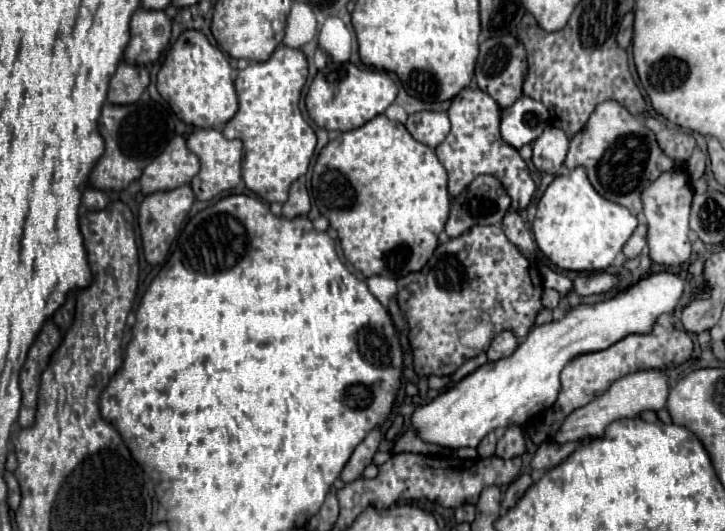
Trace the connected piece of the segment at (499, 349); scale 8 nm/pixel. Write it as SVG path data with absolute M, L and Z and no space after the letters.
M504 330L504 332L500 332L500 334L492 340L490 348L486 350L486 356L488 356L490 362L496 362L496 360L500 360L500 358L504 358L504 356L510 356L510 354L516 350L516 346L518 346L516 336L514 336L512 332Z

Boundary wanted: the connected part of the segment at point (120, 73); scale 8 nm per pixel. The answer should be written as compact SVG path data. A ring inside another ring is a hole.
M120 62L118 70L110 80L108 102L114 102L118 106L138 102L148 84L150 84L150 78L144 66L132 66L132 64Z

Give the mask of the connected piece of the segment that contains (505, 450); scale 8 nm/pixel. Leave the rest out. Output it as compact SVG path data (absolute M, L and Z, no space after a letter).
M510 426L506 434L498 440L496 456L498 458L516 458L524 452L524 436L520 426Z

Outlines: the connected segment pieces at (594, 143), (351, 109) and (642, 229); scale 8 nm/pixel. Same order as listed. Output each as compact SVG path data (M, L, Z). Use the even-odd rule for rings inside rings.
M614 100L596 106L586 126L570 140L570 150L564 164L570 170L574 170L576 166L584 166L596 192L612 202L622 204L634 216L642 212L640 194L650 182L654 182L662 172L686 168L686 162L672 160L658 148L654 132L644 126L642 116L632 116Z
M352 62L328 64L324 70L318 70L316 78L310 84L306 94L306 108L310 118L326 130L354 130L372 120L396 100L398 86L386 71L372 68L358 68Z
M638 224L638 228L634 230L634 234L630 236L630 240L628 240L626 246L624 246L626 258L638 256L644 246L646 246L646 224Z

